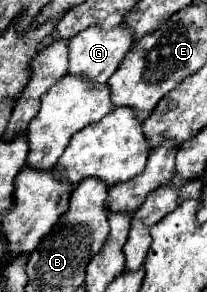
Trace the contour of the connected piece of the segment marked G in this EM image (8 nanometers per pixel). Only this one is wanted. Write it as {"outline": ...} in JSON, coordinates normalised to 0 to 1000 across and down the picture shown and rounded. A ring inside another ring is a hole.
{"outline":[[[570,82],[541,103],[502,103],[483,89],[435,89],[338,130],[338,253],[406,253],[425,274],[512,288],[522,267],[560,247],[570,219],[599,205],[618,171],[638,164],[638,96],[609,82]]]}

